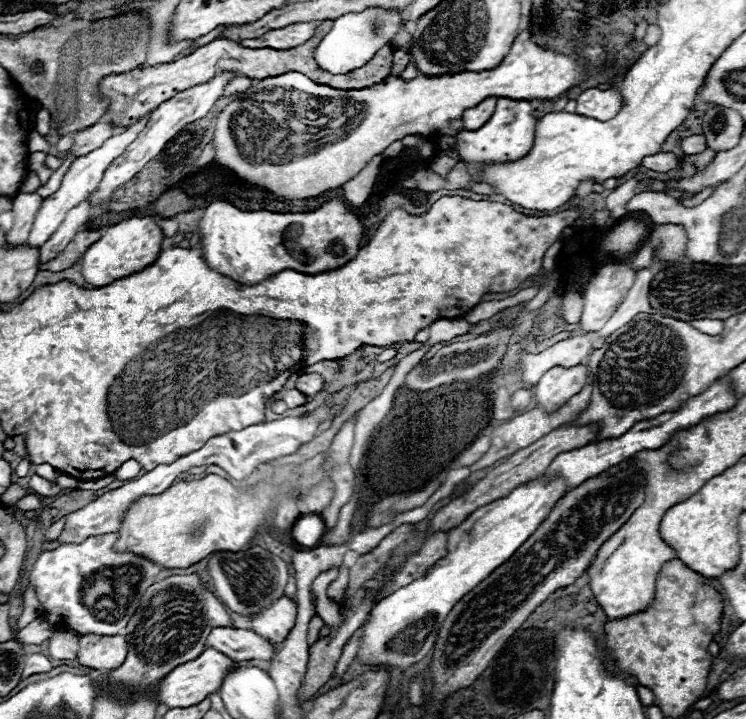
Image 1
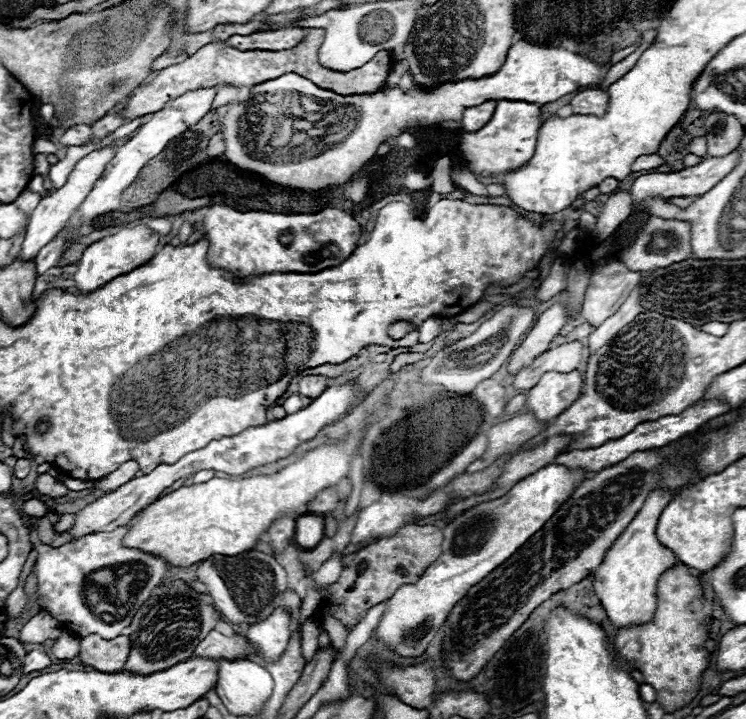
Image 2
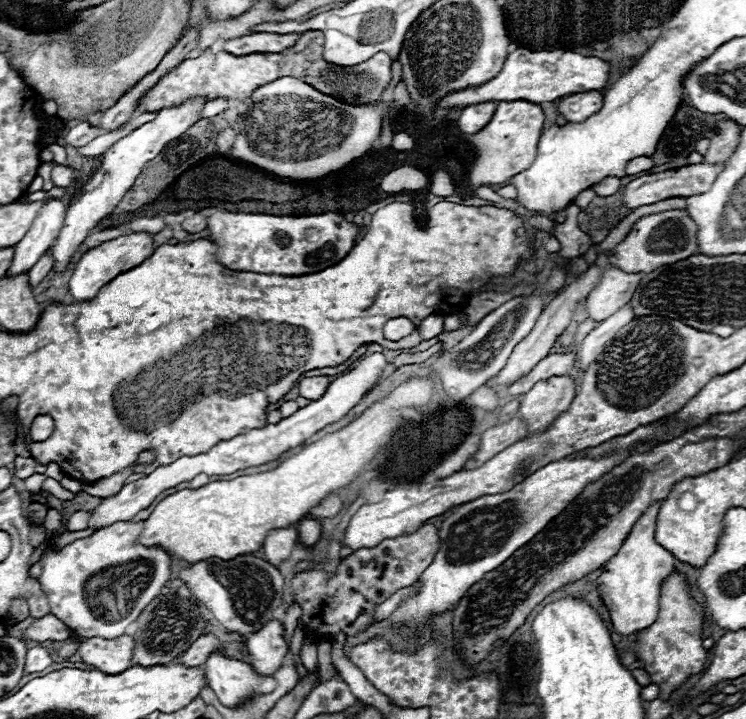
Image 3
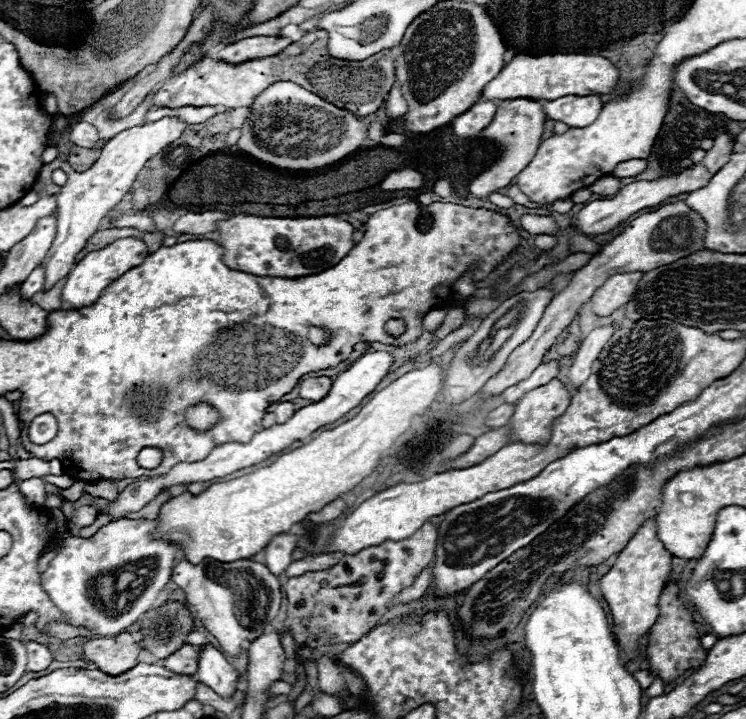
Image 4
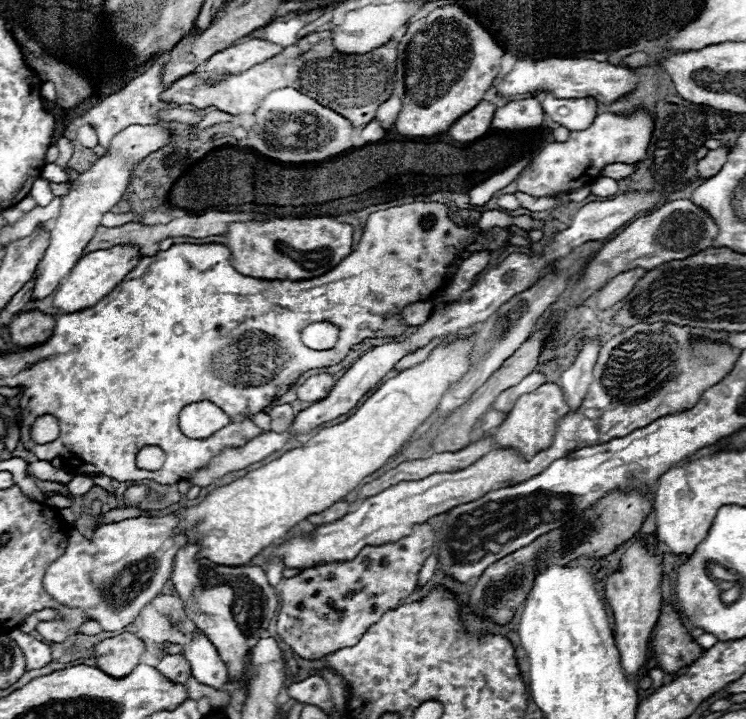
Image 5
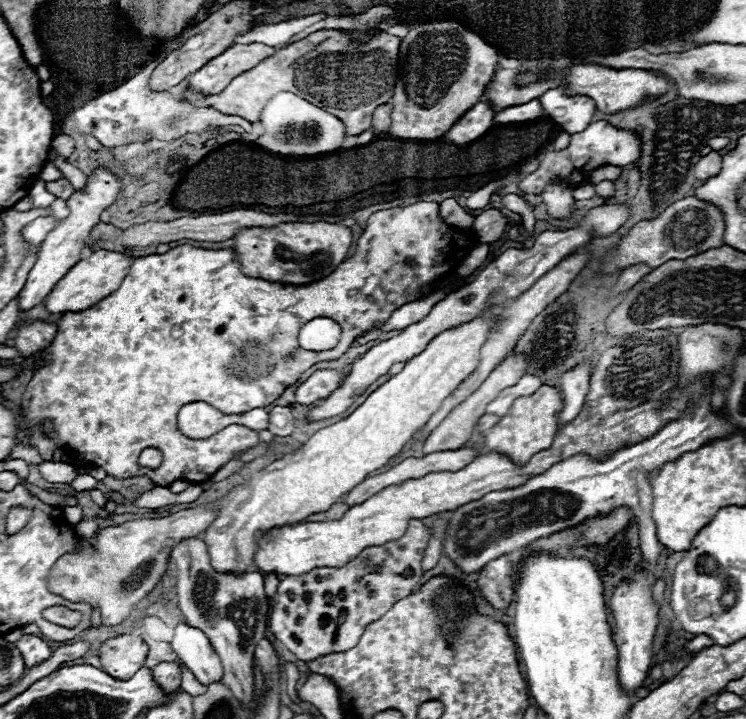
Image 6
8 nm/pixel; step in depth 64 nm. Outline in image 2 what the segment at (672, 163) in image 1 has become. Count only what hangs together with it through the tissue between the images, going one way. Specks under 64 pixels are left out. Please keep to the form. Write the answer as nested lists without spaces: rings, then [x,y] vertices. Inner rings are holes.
[[[658,154],[640,156],[640,158],[636,158],[636,160],[632,162],[630,170],[632,170],[632,172],[638,172],[638,170],[652,170],[652,168],[656,168],[656,166],[660,166],[660,164],[662,164],[662,158],[660,158]]]

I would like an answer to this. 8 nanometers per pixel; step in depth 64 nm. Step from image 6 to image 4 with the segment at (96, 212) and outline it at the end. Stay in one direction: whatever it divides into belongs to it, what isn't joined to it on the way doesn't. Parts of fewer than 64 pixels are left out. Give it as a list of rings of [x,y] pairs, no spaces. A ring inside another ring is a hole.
[[[162,118],[158,122],[148,122],[144,126],[132,126],[116,134],[112,140],[108,140],[102,150],[102,156],[86,172],[74,172],[72,168],[68,170],[68,182],[62,186],[60,194],[56,194],[58,200],[56,238],[42,262],[46,270],[42,286],[44,292],[48,292],[58,280],[62,280],[72,270],[72,266],[76,264],[76,254],[86,246],[88,238],[92,238],[92,234],[98,230],[102,218],[130,190],[144,162],[156,156],[170,142],[174,142],[184,128],[186,124],[176,118]]]

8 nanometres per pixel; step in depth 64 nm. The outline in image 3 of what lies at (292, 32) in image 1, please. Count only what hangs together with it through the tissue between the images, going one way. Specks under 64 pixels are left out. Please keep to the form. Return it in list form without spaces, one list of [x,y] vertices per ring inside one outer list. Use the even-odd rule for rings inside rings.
[[[258,32],[250,36],[242,36],[236,40],[222,42],[222,50],[228,54],[244,56],[244,54],[278,54],[284,48],[290,48],[296,44],[300,34],[270,34],[270,32]]]

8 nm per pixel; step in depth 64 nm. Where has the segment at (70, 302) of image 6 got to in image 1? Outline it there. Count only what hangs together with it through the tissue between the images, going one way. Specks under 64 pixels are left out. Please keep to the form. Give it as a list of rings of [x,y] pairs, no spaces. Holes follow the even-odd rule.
[[[150,216],[144,218],[130,218],[124,220],[116,226],[112,226],[98,242],[94,242],[82,256],[80,266],[82,266],[82,278],[84,282],[100,288],[106,286],[118,278],[130,276],[146,266],[150,266],[158,254],[160,254],[160,244],[162,244],[162,230],[154,224]]]

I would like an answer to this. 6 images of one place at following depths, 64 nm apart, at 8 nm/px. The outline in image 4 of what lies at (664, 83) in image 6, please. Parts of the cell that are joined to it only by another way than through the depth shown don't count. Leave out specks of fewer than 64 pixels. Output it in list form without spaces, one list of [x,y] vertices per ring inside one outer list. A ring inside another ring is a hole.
[[[518,54],[504,70],[484,88],[482,100],[514,100],[514,98],[532,98],[532,100],[556,100],[562,96],[610,96],[620,86],[618,68],[600,56],[586,54],[544,54],[544,56],[526,56]]]

